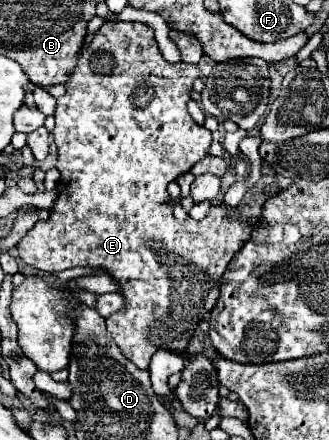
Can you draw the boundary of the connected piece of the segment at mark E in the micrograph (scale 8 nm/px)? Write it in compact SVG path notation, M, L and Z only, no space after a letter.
M104 23L100 27L100 31L94 37L86 39L86 49L80 53L80 63L78 69L74 69L74 73L70 75L70 85L66 85L66 95L62 95L58 99L58 107L56 107L56 127L54 127L54 143L58 147L58 171L60 171L60 181L56 187L56 195L58 199L54 201L52 209L50 209L50 217L48 221L38 221L20 241L18 241L18 251L24 263L44 271L44 273L54 273L54 271L62 271L62 269L72 269L72 267L100 267L104 269L120 287L120 295L126 299L124 309L120 313L112 313L110 317L106 317L106 329L110 331L110 335L114 337L116 345L120 347L120 351L124 353L124 357L128 361L132 361L138 369L148 369L152 355L158 349L168 349L168 351L176 351L176 353L186 353L188 349L188 341L194 335L194 329L198 327L198 323L202 319L208 317L208 313L216 307L218 295L220 295L220 281L222 275L230 263L230 259L242 249L242 245L246 241L250 241L252 237L252 225L248 225L238 209L230 209L224 203L218 203L214 207L210 207L208 215L202 221L194 221L192 225L180 225L174 219L172 213L172 205L170 205L170 195L166 191L168 183L178 179L182 173L190 171L194 163L198 163L200 159L206 157L206 151L210 147L212 141L212 133L200 125L194 123L194 119L190 117L186 103L190 101L190 91L192 91L192 83L194 79L198 79L198 67L190 65L190 63L176 63L170 65L164 61L156 41L154 41L154 29L150 29L144 23Z

